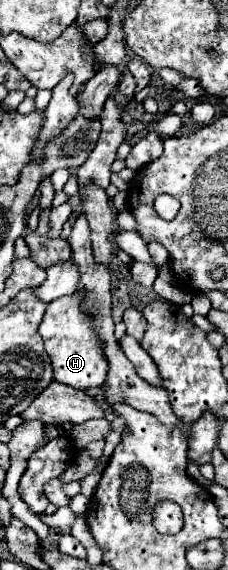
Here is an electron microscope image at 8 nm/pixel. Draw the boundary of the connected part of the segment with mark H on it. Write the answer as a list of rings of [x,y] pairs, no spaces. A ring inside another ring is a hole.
[[[79,295],[51,301],[39,325],[39,335],[43,337],[45,351],[51,357],[53,379],[57,383],[87,391],[91,387],[103,385],[107,375],[107,361],[103,355],[103,343],[97,339],[97,333],[91,327],[91,317],[79,309],[79,301]]]

